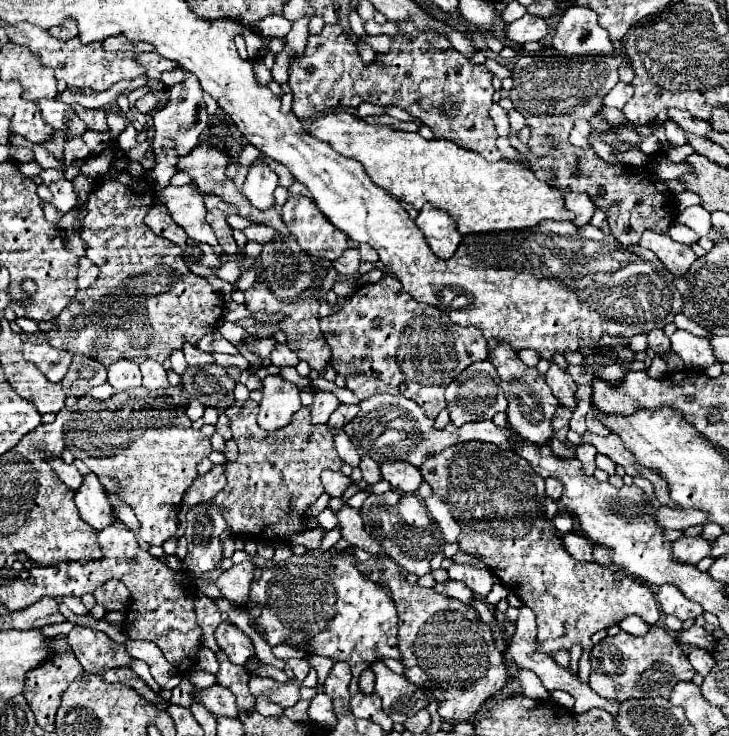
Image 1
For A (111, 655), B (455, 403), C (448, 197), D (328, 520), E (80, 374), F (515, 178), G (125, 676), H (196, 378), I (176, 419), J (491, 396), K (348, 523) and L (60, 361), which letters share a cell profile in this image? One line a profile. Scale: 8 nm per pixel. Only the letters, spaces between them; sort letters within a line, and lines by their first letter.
A
B J
C F
D
E
G
H I
K
L

